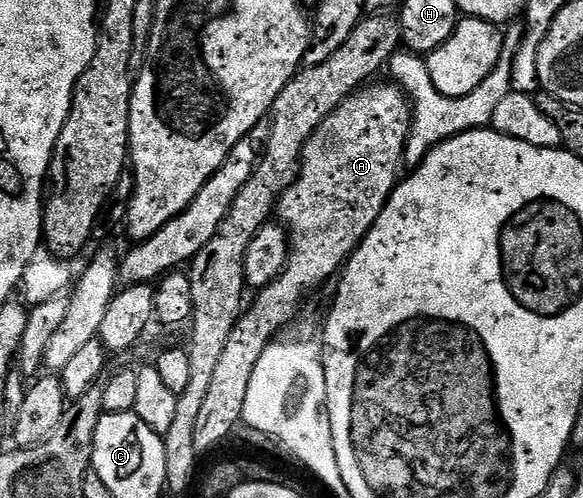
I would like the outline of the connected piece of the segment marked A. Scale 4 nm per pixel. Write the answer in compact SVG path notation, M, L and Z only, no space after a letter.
M380 82L369 83L353 92L324 119L322 126L318 126L316 133L306 142L300 162L300 175L280 195L278 220L290 237L288 265L273 284L267 284L255 293L256 301L247 305L234 330L230 330L230 338L226 338L226 346L218 358L210 390L206 393L206 402L198 414L198 422L194 425L194 450L198 454L218 447L235 430L236 423L239 425L243 421L246 390L250 390L250 374L254 374L254 366L258 366L262 350L266 350L283 333L280 331L295 318L296 311L300 308L300 296L314 291L332 275L335 277L348 263L348 257L364 241L365 234L374 226L378 214L382 214L386 202L401 179L400 168L405 167L406 142L412 132L412 102L399 84L376 83Z

